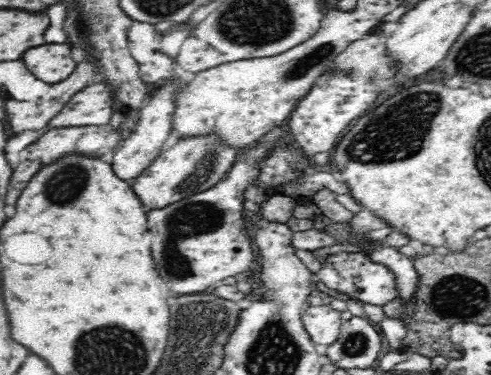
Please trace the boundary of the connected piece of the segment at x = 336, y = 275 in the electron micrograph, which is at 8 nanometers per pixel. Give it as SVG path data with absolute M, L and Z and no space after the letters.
M341 250L330 254L322 263L322 268L316 272L316 278L328 289L345 294L350 300L361 302L363 305L382 307L398 301L400 296L396 277L391 268L385 266L385 263L373 260L364 250Z

